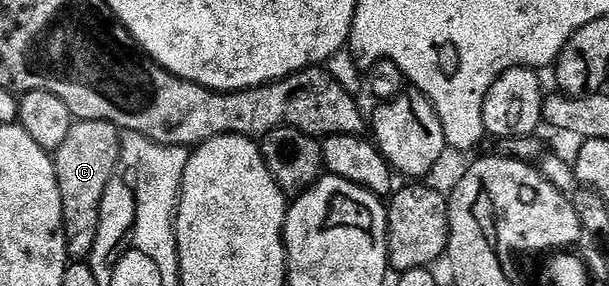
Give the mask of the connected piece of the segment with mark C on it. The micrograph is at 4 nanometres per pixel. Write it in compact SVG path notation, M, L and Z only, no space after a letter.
M81 119L73 122L70 137L54 153L69 260L84 261L91 256L98 237L102 197L120 165L121 142L121 128L113 123Z

